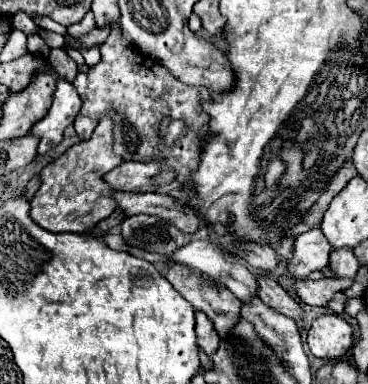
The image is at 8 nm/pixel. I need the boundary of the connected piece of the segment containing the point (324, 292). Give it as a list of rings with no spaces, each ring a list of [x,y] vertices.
[[[323,278],[323,280],[303,280],[303,282],[297,282],[295,290],[297,290],[297,296],[301,298],[301,302],[305,302],[309,306],[325,308],[339,290],[347,290],[349,286],[351,286],[349,280]]]

